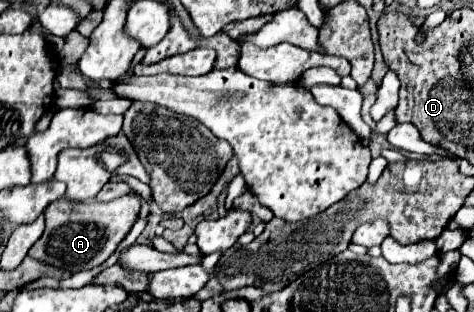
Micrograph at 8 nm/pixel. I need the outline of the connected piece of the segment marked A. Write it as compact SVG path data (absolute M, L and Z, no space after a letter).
M127 194L115 198L111 202L71 202L67 198L59 198L45 208L45 232L29 250L31 258L49 262L57 268L65 268L69 272L81 272L103 264L119 246L119 242L127 236L131 226L139 216L139 196Z

